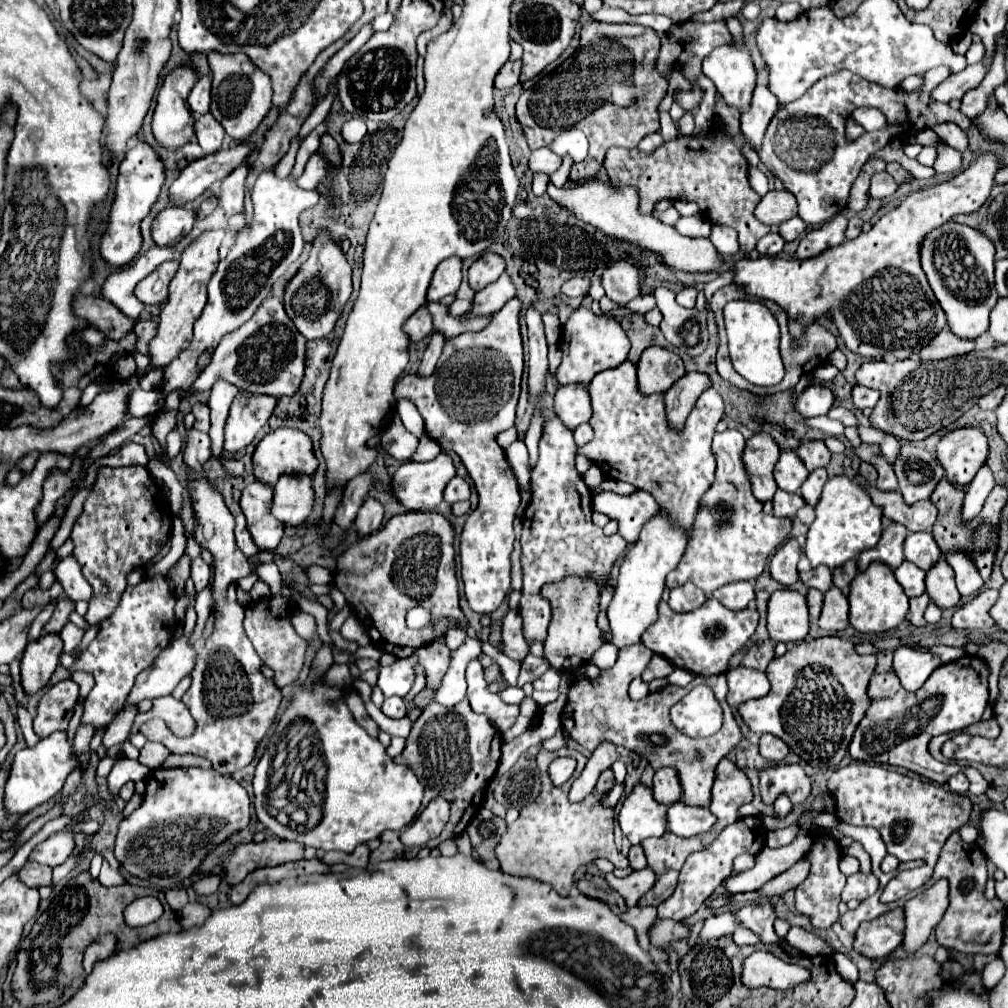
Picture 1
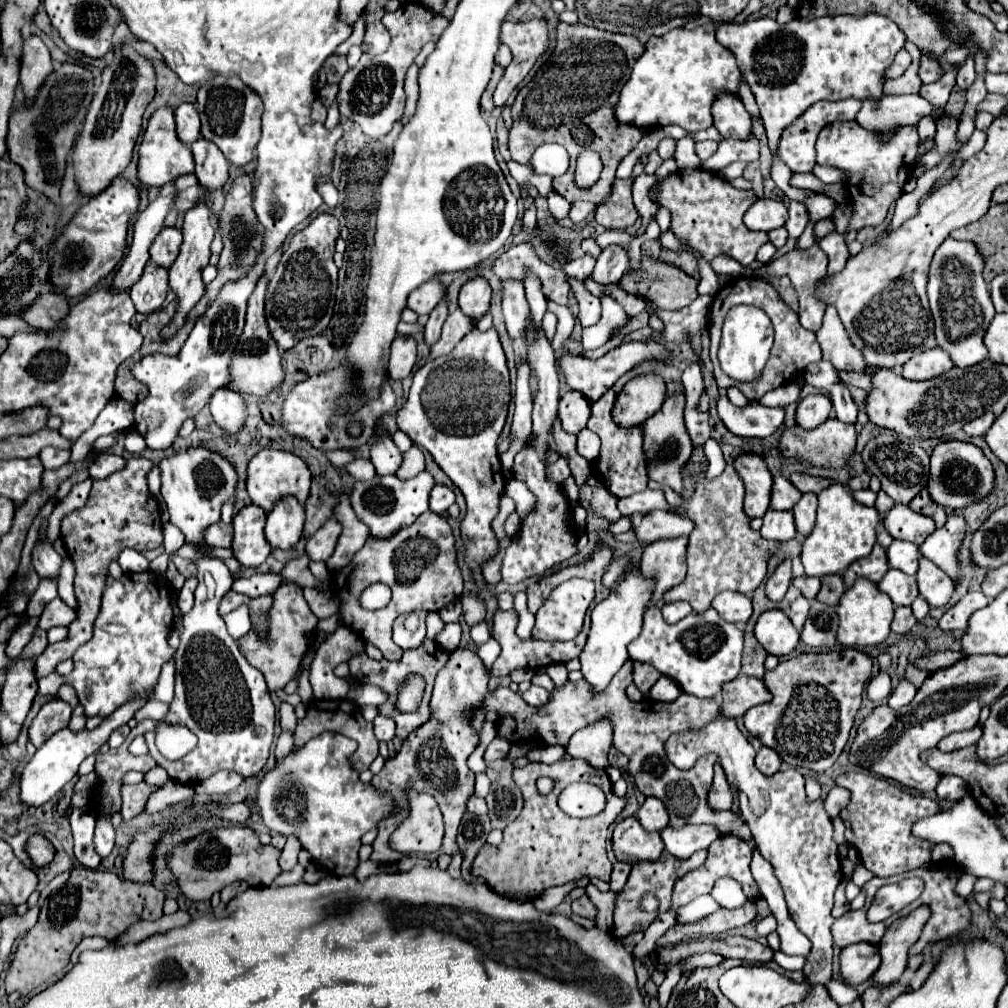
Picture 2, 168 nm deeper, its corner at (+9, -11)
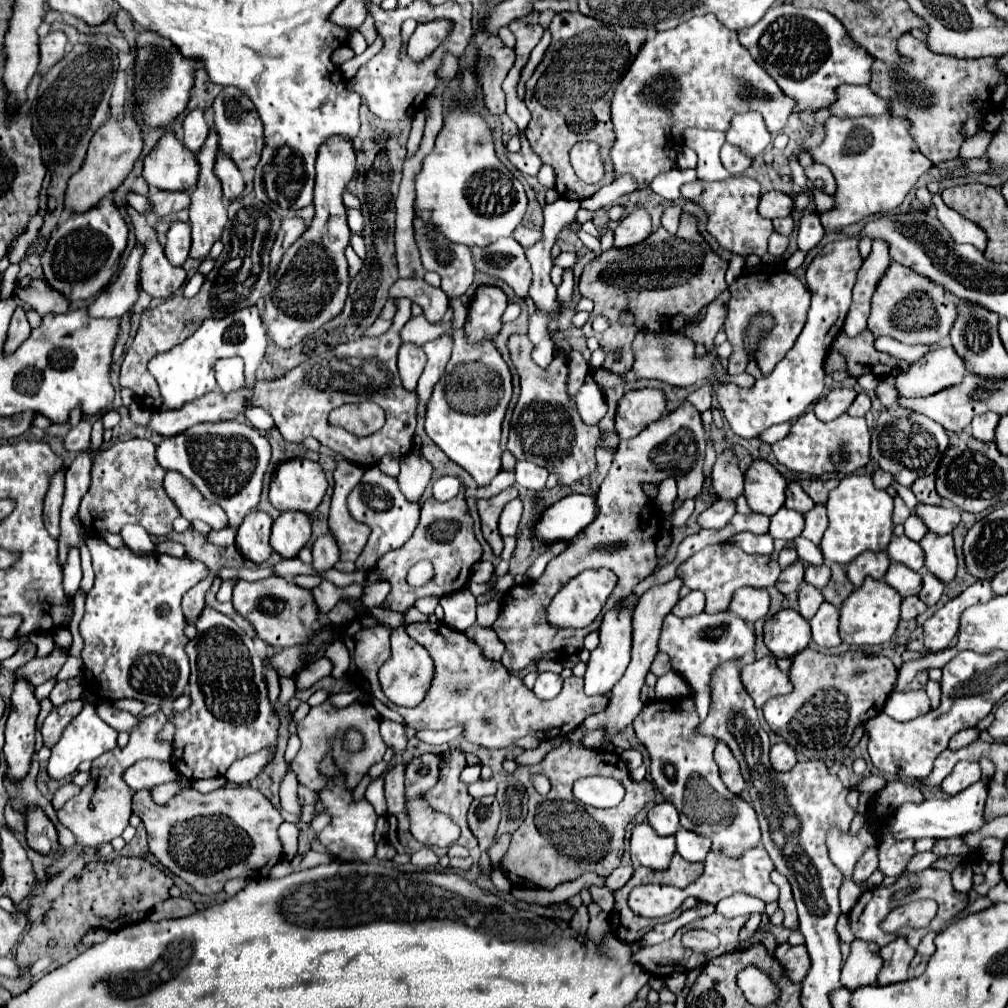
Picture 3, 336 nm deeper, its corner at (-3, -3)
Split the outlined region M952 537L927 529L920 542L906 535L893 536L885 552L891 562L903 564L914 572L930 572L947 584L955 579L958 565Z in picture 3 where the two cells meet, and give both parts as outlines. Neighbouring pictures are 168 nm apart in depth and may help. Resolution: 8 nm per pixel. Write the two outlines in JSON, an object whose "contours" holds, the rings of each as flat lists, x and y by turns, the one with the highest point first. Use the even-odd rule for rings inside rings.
{"contours":[[[926,529,924,537,919,542,924,551,924,571,935,575,945,584,955,579,958,565,952,537,952,534,937,535]],[[893,536,885,552,891,562,903,564,914,572,924,572,924,551,919,542,909,539,908,536]]]}

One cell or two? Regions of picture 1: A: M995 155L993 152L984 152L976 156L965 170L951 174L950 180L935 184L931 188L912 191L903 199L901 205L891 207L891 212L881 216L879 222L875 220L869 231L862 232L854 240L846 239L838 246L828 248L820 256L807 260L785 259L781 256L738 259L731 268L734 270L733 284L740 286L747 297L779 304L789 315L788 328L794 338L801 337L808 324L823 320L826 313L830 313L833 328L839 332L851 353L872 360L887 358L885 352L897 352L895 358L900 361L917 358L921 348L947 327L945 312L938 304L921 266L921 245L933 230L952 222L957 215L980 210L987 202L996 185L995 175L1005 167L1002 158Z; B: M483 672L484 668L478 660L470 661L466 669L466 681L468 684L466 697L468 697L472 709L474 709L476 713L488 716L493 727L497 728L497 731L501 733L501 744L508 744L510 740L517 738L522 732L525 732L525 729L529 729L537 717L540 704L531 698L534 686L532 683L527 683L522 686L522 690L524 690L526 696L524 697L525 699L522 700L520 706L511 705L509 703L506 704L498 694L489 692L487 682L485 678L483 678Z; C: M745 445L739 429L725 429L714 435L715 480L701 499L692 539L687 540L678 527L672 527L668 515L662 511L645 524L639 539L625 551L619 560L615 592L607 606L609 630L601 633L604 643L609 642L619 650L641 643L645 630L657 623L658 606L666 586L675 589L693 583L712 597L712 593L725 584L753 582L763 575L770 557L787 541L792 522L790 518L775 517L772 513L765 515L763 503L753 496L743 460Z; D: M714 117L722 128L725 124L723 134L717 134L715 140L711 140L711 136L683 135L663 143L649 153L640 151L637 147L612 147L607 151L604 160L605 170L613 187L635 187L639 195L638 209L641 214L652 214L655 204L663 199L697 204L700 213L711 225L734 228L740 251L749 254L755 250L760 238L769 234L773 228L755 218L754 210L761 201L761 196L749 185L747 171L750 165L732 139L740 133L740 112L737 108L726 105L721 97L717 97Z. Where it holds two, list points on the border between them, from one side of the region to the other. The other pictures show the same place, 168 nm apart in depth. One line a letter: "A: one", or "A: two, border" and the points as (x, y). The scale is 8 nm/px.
A: one
B: two, border (520, 706), (514, 722), (501, 733)
C: two, border (687, 540), (680, 560), (665, 577), (664, 583), (666, 585)
D: one

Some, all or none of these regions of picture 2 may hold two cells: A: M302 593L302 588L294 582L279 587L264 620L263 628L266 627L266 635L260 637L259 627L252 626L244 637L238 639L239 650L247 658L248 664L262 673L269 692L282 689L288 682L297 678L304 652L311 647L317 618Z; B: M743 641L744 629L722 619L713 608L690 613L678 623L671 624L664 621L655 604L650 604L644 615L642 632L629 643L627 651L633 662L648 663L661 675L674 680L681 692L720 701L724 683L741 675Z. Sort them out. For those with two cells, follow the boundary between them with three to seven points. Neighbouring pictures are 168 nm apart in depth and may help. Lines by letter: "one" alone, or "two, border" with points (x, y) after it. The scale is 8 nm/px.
A: one
B: one

